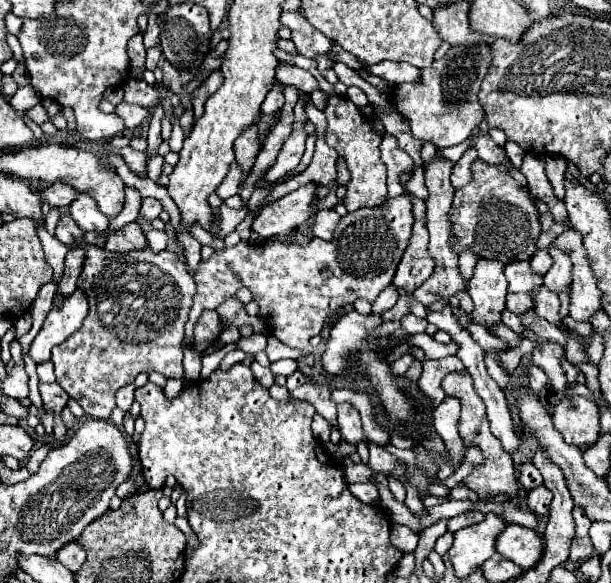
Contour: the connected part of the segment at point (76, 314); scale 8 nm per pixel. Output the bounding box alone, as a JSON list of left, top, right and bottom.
[29,288,89,364]

